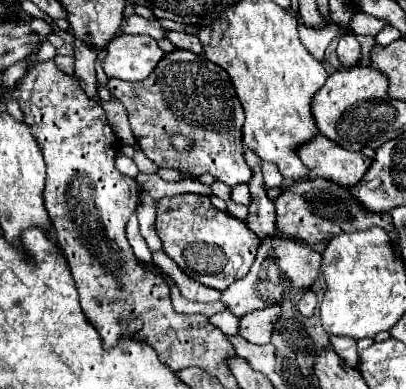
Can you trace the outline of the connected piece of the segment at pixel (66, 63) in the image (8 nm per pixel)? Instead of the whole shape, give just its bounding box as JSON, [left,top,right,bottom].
[54,54,74,74]

